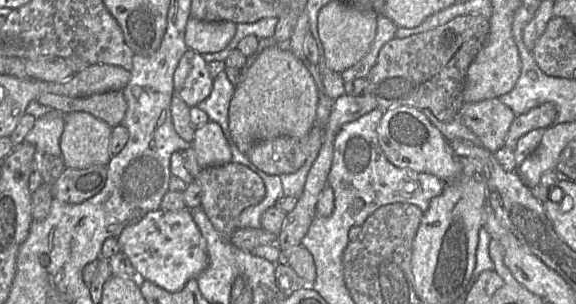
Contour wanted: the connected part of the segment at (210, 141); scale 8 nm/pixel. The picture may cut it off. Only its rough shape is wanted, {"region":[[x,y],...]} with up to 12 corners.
{"region":[[221,126],[196,127],[192,148],[201,169],[231,162]]}

